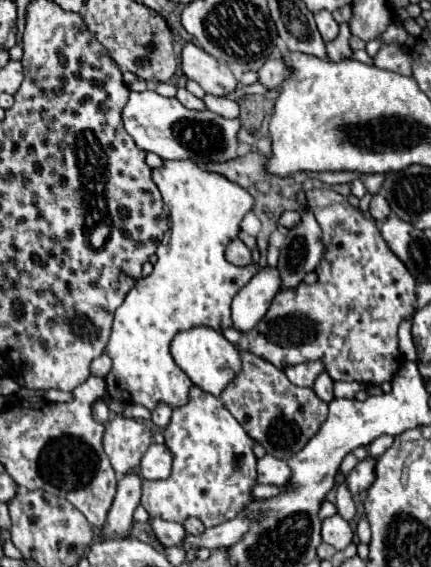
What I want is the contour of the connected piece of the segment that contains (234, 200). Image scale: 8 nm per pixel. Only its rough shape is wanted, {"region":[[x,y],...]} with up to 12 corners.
{"region":[[193,160],[153,182],[171,224],[117,308],[109,396],[185,404],[179,330],[231,326],[245,188]]}

